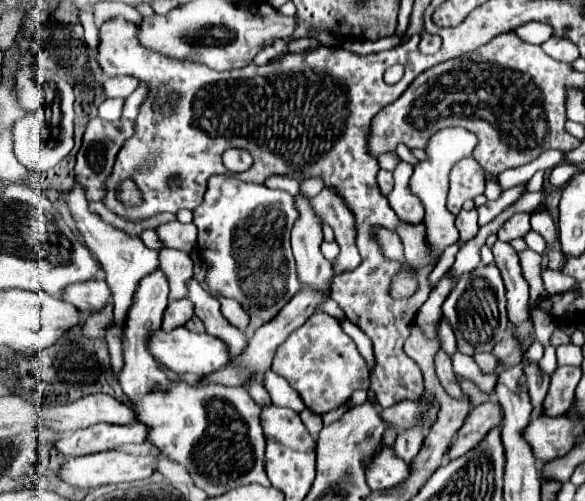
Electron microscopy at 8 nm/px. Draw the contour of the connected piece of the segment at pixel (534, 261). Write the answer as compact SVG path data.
M526 249L518 253L520 264L529 285L530 301L533 304L537 301L537 297L545 292L543 281L541 279L541 262L542 257L531 249Z

